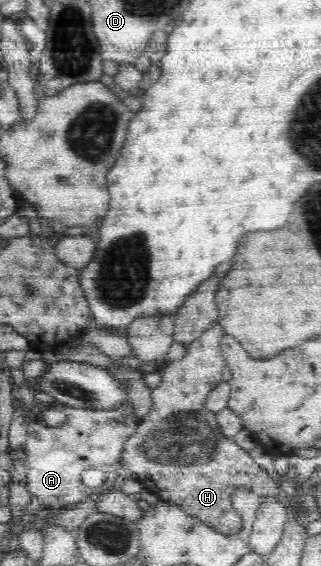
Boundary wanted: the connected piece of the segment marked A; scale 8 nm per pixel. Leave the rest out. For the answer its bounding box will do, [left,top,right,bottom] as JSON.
[22,400,142,511]

